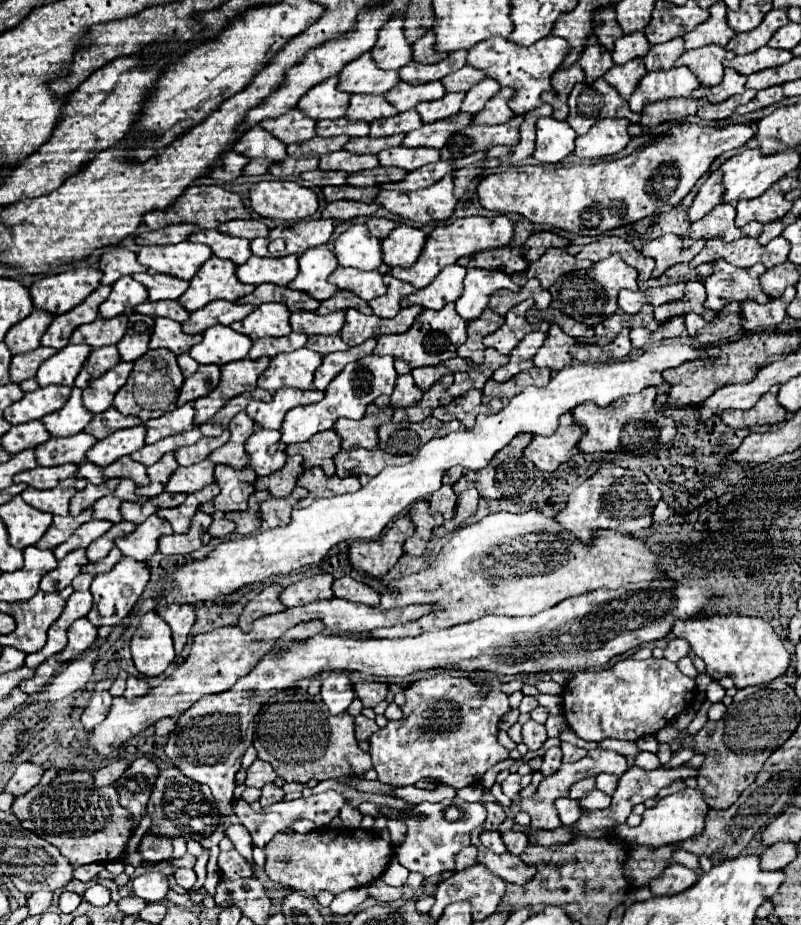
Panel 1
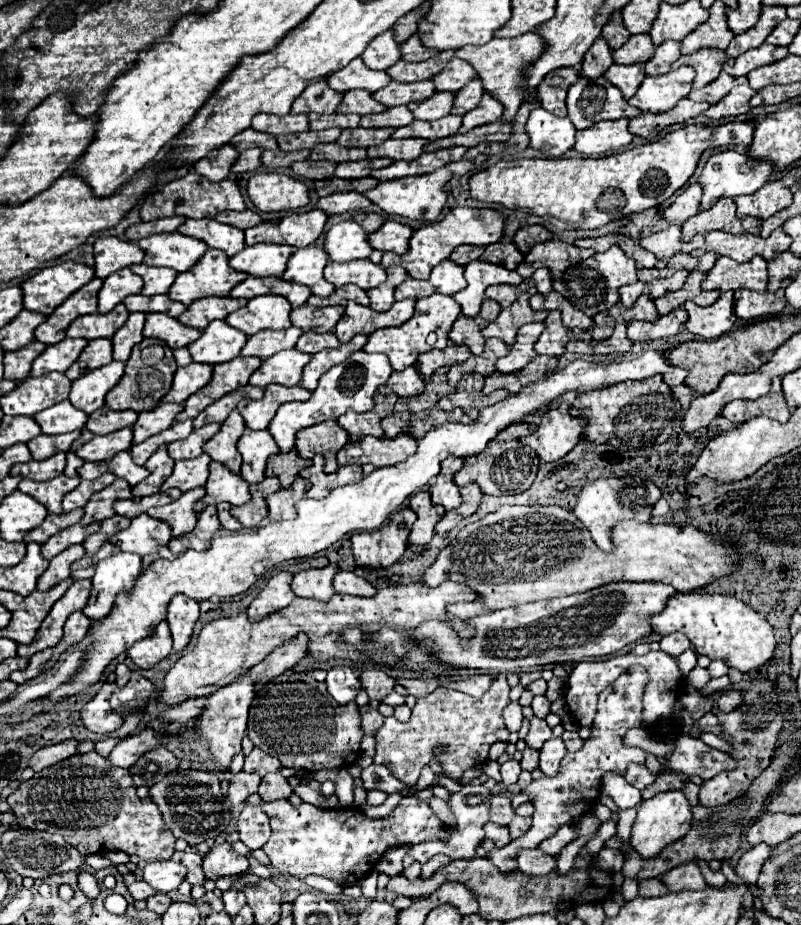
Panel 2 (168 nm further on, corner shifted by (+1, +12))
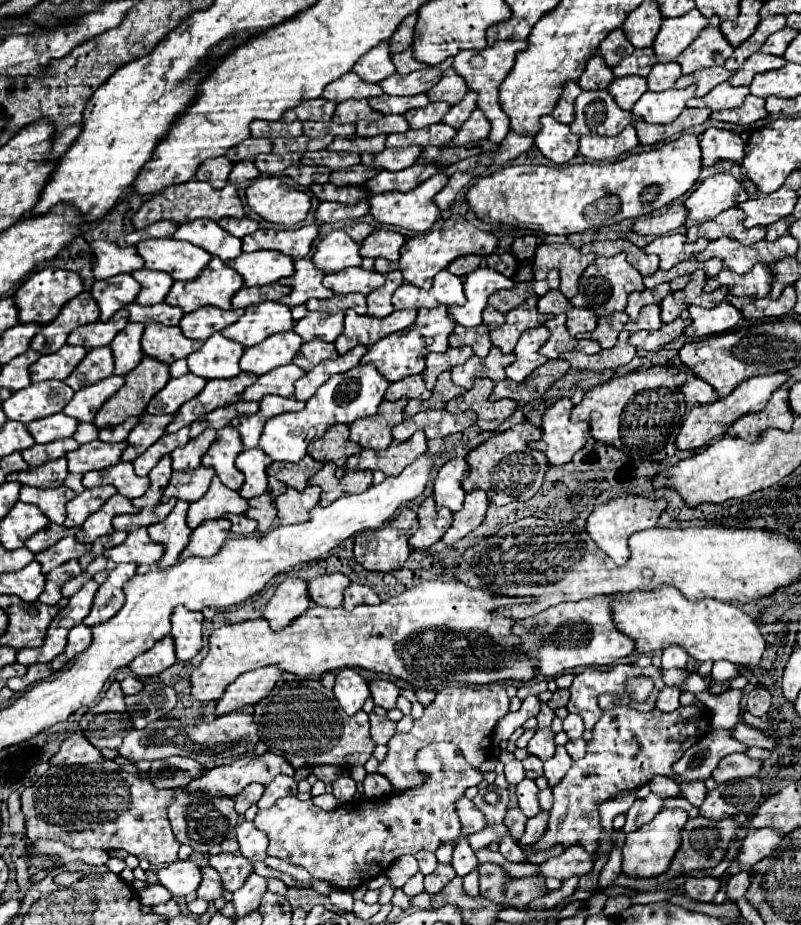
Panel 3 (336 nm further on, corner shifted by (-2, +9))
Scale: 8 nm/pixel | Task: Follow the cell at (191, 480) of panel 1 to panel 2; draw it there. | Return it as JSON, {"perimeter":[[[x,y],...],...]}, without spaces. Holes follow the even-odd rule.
{"perimeter":[[[200,454],[198,458],[192,460],[178,460],[174,464],[174,472],[162,484],[162,492],[170,488],[180,488],[182,492],[186,492],[196,486],[204,486],[208,480],[208,464],[210,464],[208,454]]]}

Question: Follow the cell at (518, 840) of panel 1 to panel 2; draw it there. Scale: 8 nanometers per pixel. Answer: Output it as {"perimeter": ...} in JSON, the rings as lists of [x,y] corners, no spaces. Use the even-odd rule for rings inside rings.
{"perimeter":[[[514,816],[514,820],[510,822],[508,830],[510,830],[510,836],[512,838],[518,838],[522,836],[524,832],[528,832],[528,828],[532,826],[532,818],[522,818],[522,816]]]}

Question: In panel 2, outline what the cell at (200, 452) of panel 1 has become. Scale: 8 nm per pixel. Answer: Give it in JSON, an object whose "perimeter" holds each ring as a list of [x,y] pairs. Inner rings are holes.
{"perimeter":[[[206,424],[206,426],[202,426],[202,428],[196,428],[188,438],[168,444],[168,454],[170,454],[174,460],[196,458],[196,456],[202,454],[204,442],[210,440],[218,430],[220,430],[220,424]]]}

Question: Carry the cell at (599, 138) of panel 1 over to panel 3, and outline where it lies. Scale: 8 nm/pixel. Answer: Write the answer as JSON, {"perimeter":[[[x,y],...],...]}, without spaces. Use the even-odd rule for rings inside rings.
{"perimeter":[[[627,125],[619,135],[615,137],[595,137],[595,135],[585,135],[579,141],[579,153],[589,159],[605,161],[605,159],[617,159],[619,155],[631,151],[637,147],[637,135],[635,127]]]}

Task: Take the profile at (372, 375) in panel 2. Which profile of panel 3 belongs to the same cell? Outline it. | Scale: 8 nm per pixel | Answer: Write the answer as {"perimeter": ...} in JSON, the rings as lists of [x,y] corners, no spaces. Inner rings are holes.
{"perimeter":[[[357,365],[347,373],[333,375],[327,383],[323,383],[315,395],[305,403],[305,409],[299,413],[283,413],[265,423],[263,435],[259,439],[259,449],[267,453],[273,461],[289,461],[297,463],[305,457],[307,445],[323,437],[323,433],[337,423],[351,425],[355,419],[375,415],[389,383],[373,365]]]}

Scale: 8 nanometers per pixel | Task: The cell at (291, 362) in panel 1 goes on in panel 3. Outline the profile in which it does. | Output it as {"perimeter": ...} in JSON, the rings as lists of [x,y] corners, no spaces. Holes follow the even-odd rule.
{"perimeter":[[[293,363],[283,365],[279,369],[269,371],[267,375],[261,375],[247,391],[243,393],[243,401],[259,401],[265,395],[279,395],[279,397],[291,397],[293,395],[293,383],[303,377],[305,371],[295,367]]]}

